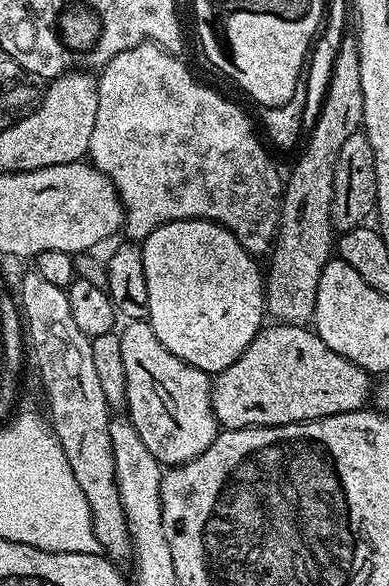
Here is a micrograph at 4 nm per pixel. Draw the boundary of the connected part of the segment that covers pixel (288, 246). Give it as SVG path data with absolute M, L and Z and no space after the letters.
M347 34L337 50L319 117L306 137L307 149L300 154L291 177L288 175L285 180L283 204L279 207L279 234L269 253L271 272L269 268L269 275L265 280L266 315L272 321L307 326L315 319L317 282L321 278L323 267L333 259L333 249L337 244L337 232L331 223L337 158L349 134L360 131L362 126L359 42L354 35Z

